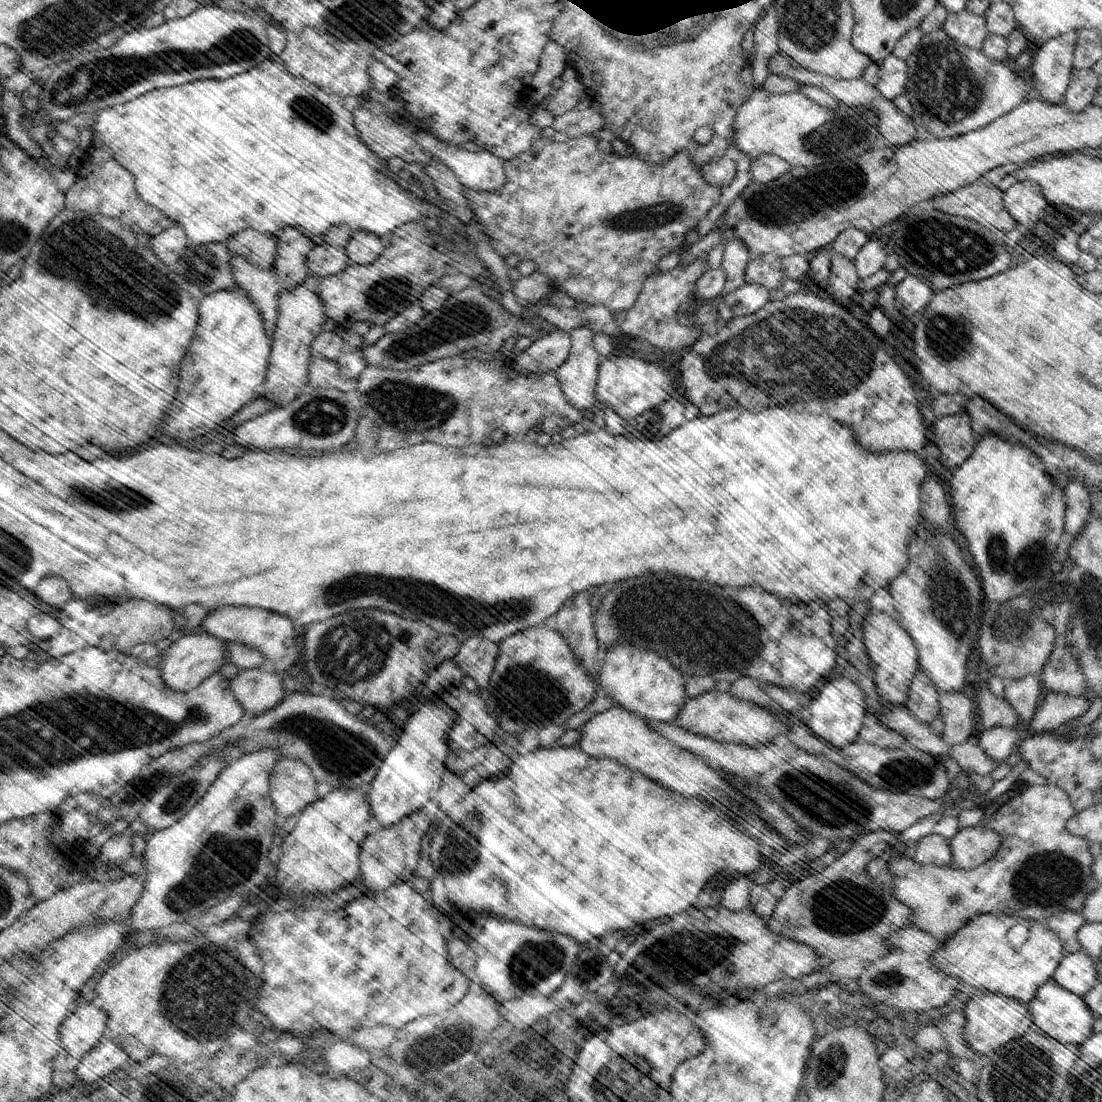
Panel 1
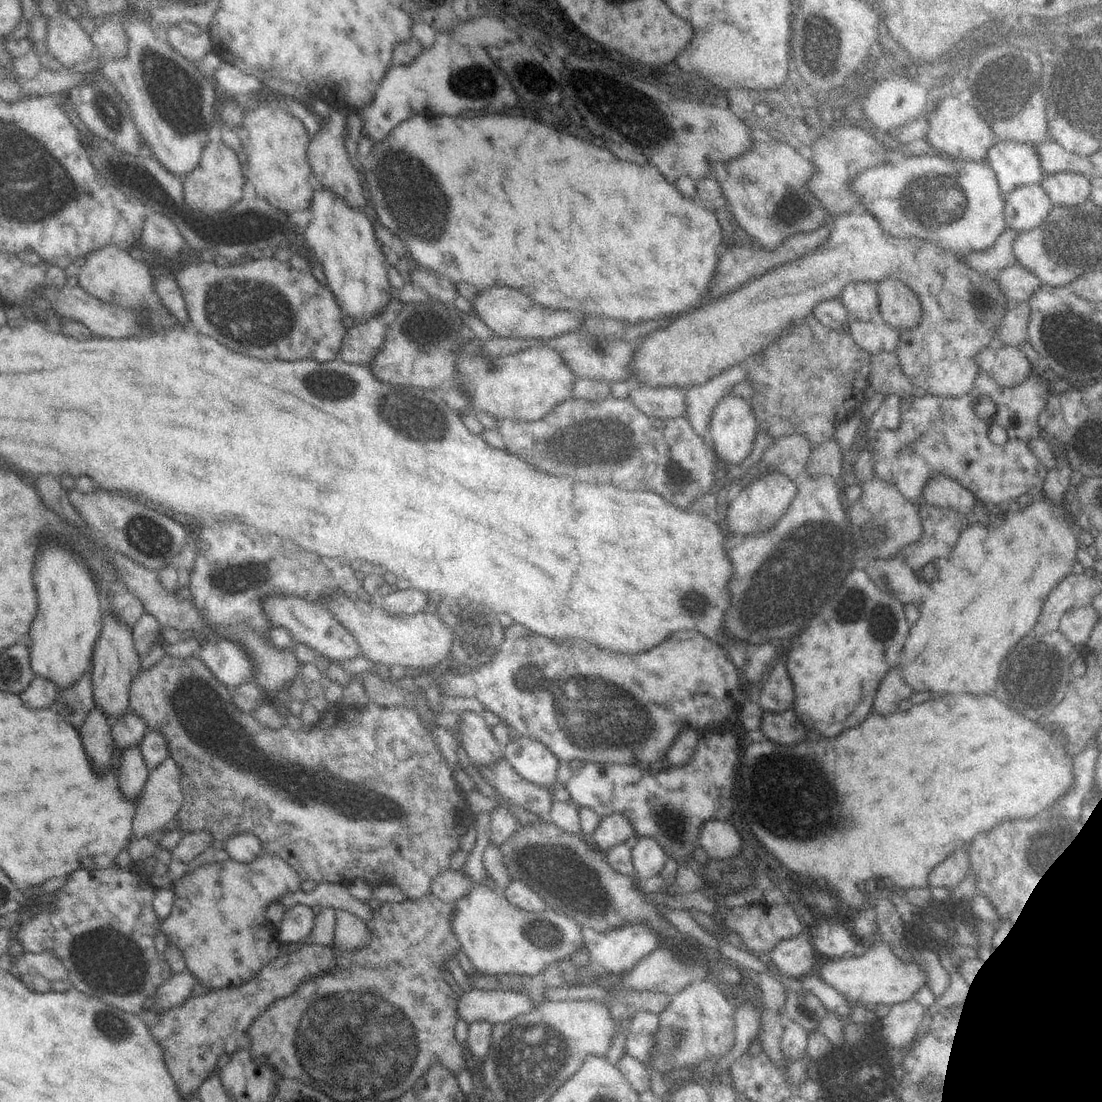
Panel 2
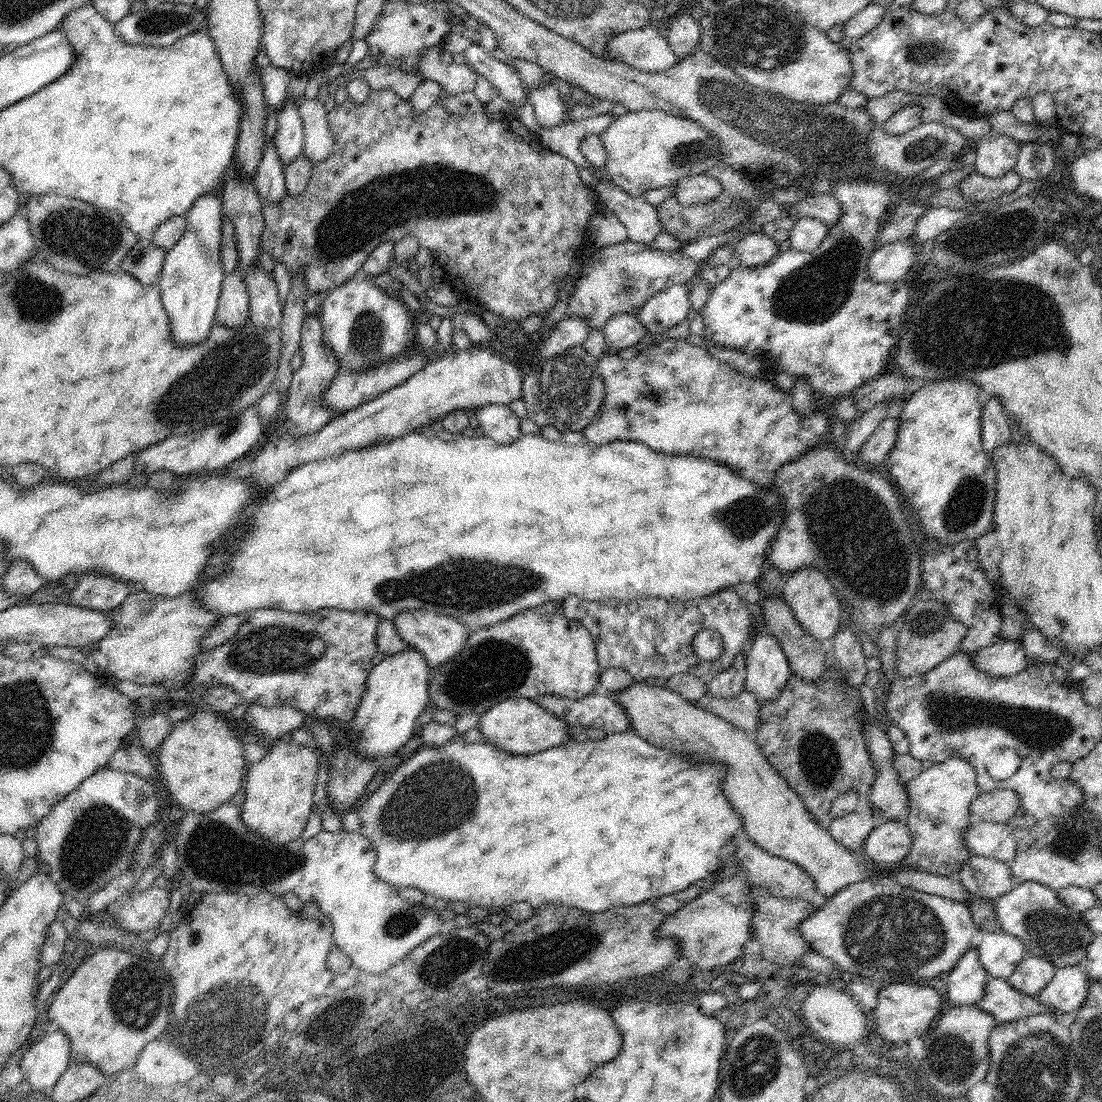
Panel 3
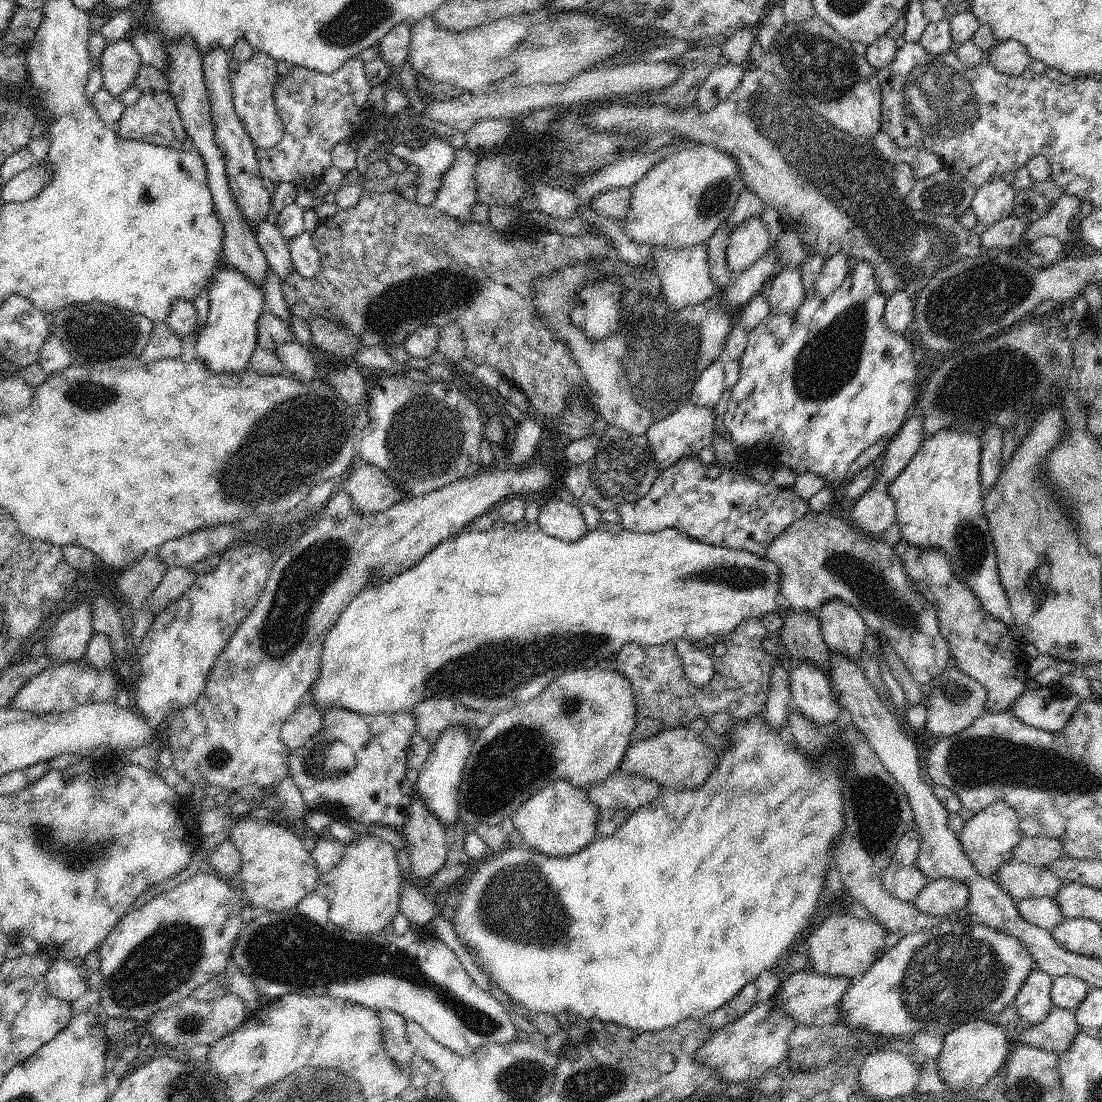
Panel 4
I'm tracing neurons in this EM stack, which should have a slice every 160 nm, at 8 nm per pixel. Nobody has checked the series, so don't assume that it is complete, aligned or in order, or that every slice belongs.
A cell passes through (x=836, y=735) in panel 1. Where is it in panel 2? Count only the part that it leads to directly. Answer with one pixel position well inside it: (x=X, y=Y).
(x=732, y=431)

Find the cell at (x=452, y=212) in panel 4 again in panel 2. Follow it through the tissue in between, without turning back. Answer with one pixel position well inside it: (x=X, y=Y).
(x=331, y=894)

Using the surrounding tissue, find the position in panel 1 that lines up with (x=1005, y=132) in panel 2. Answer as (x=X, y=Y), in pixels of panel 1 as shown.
(x=1026, y=1033)

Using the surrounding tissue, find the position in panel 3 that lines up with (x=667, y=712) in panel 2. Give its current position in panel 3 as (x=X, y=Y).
(x=779, y=394)

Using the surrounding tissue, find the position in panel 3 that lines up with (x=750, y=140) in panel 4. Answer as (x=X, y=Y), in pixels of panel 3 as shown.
(x=694, y=119)

